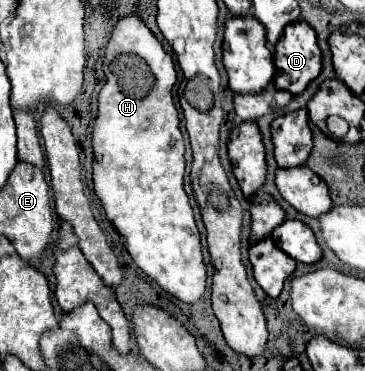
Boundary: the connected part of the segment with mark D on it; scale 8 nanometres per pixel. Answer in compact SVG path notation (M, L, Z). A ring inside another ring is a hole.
M298 22L294 28L286 28L282 34L282 40L278 42L278 48L274 52L274 66L276 66L276 76L274 76L274 86L278 90L288 90L290 94L298 96L306 90L306 86L318 78L322 72L322 50L318 46L316 32L306 24Z

